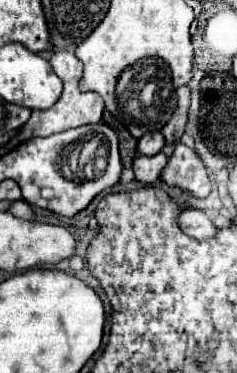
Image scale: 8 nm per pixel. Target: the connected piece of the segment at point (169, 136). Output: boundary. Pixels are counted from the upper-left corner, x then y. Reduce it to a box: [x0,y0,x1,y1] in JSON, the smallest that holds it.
[163,85,189,143]

